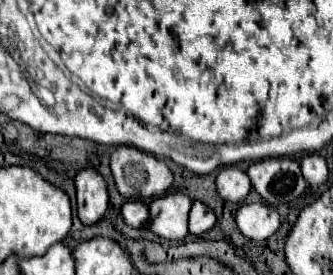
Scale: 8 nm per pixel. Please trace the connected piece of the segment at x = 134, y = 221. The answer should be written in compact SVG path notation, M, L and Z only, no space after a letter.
M126 201L122 205L122 219L126 225L130 227L142 227L148 221L150 213L148 213L148 205L140 203L140 201Z

